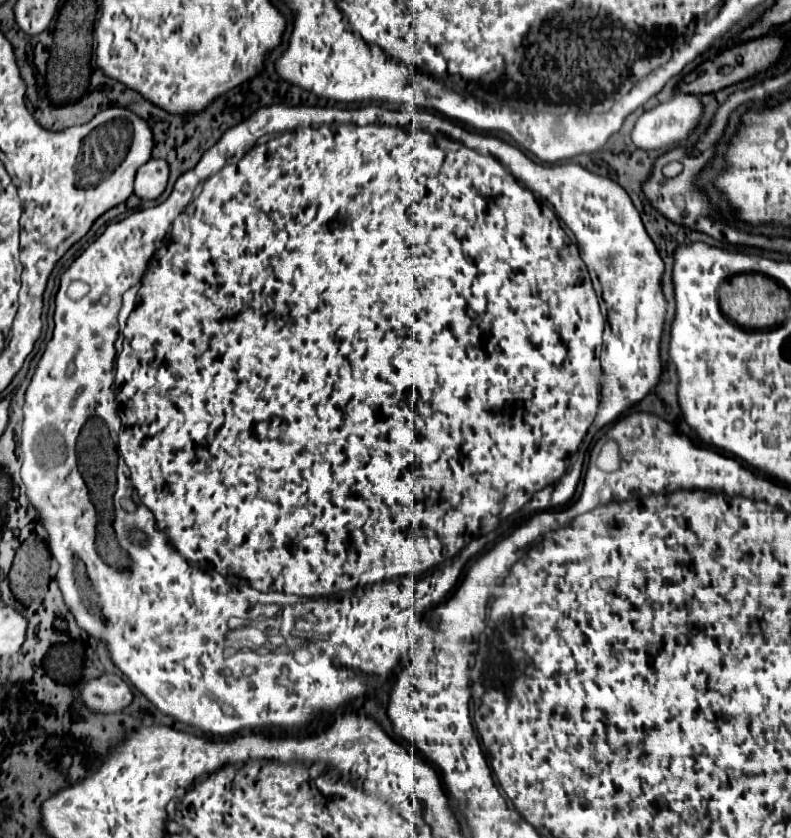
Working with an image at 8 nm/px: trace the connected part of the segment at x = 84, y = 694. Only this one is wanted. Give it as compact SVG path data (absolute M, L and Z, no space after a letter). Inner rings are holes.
M101 675L81 689L81 699L93 711L123 711L133 701L133 691L119 675Z

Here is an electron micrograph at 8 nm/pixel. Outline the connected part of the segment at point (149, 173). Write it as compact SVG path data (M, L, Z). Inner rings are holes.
M149 159L143 167L137 169L135 177L135 195L141 199L157 199L169 179L169 165L163 159Z

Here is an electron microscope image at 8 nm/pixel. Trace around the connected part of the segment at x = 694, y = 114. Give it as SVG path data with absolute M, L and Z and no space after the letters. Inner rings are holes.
M677 93L671 101L667 103L661 103L649 111L645 111L635 127L633 127L633 143L639 147L639 149L645 149L645 151L657 151L661 147L667 147L667 145L675 145L675 143L681 143L685 141L693 129L697 129L697 123L701 121L703 117L703 103L699 101L697 95L687 95L687 93Z

